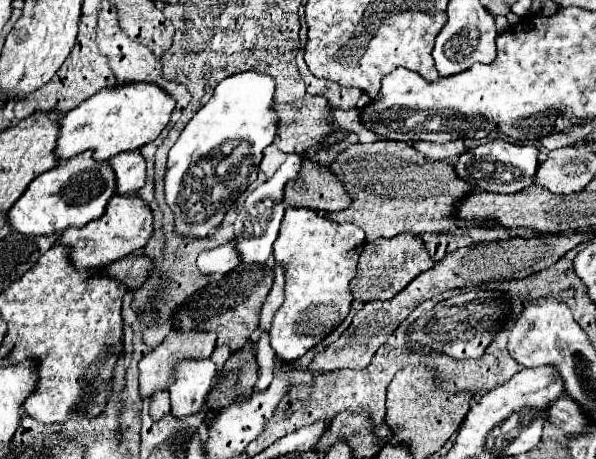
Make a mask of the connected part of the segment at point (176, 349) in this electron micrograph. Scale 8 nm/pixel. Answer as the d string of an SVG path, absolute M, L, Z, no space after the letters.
M171 331L159 347L155 347L151 353L147 353L139 361L139 397L147 399L147 397L153 397L153 393L157 393L157 391L167 391L173 383L175 363L179 363L181 359L207 359L215 349L215 339L217 339L215 333L197 333L197 331L177 333L177 331Z

